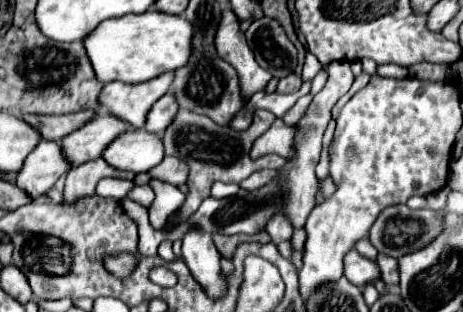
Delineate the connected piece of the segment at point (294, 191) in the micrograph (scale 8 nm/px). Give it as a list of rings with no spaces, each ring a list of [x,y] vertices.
[[[332,63],[330,65],[330,77],[324,85],[324,89],[314,95],[308,113],[300,119],[298,123],[298,135],[296,135],[296,159],[288,161],[282,169],[280,175],[276,179],[272,179],[266,187],[258,189],[258,191],[244,191],[240,189],[234,197],[228,199],[216,199],[216,197],[208,197],[204,199],[204,203],[200,205],[200,209],[196,213],[192,213],[192,217],[180,219],[180,215],[172,215],[170,223],[166,225],[166,229],[154,229],[148,221],[148,215],[144,213],[144,207],[130,201],[128,197],[120,199],[120,207],[124,209],[124,213],[128,213],[128,217],[132,217],[132,221],[136,221],[138,225],[138,251],[144,257],[154,257],[160,243],[164,239],[168,241],[176,241],[176,239],[184,239],[186,233],[190,233],[192,229],[200,229],[204,233],[224,233],[224,235],[236,235],[236,233],[256,233],[260,227],[264,227],[264,223],[274,215],[274,211],[286,211],[292,225],[294,227],[304,227],[306,217],[310,215],[312,207],[314,207],[314,195],[318,191],[318,179],[316,179],[316,165],[320,161],[320,151],[322,151],[322,137],[324,131],[332,119],[332,107],[336,105],[338,97],[342,97],[354,83],[354,75],[350,71],[350,63]]]

